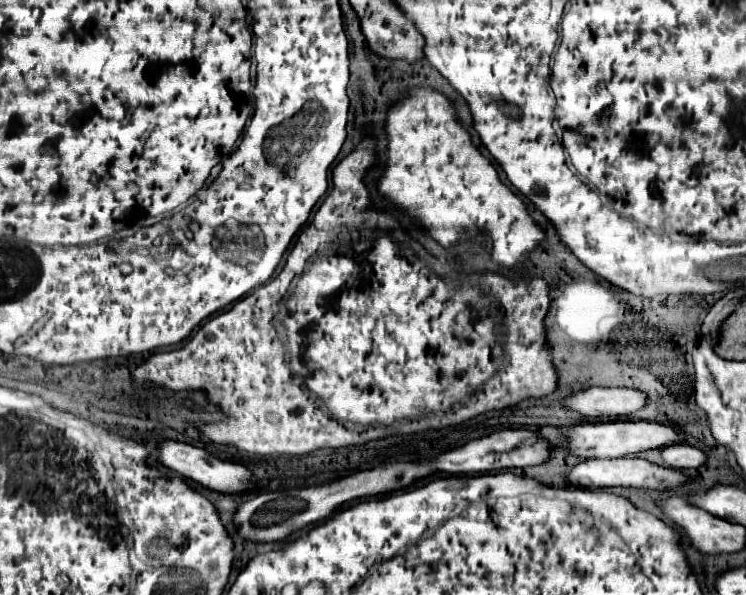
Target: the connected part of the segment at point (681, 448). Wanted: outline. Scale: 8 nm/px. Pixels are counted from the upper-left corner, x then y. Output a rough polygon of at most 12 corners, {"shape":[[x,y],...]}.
{"shape":[[690,445],[660,447],[664,467],[696,469],[706,455]]}

